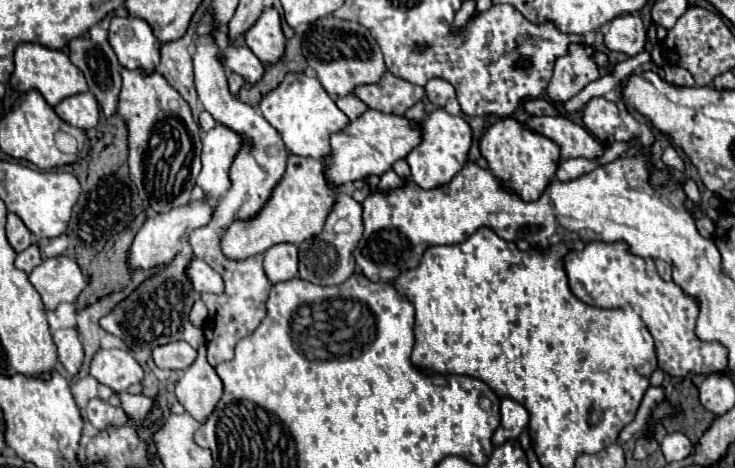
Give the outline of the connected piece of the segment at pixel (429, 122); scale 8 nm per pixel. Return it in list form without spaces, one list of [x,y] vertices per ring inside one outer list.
[[[444,108],[434,110],[430,116],[422,120],[422,144],[416,146],[406,156],[406,162],[412,170],[412,180],[424,190],[448,184],[464,168],[468,160],[470,142],[472,142],[472,130],[464,118],[452,116]]]

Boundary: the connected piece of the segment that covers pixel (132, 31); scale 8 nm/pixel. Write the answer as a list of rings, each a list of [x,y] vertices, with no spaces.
[[[114,16],[108,34],[108,42],[124,68],[154,72],[154,62],[160,62],[160,44],[144,20]]]

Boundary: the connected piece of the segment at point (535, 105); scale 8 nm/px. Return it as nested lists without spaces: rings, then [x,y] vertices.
[[[528,98],[524,102],[524,110],[532,116],[556,116],[558,110],[550,100],[542,100],[542,98]]]

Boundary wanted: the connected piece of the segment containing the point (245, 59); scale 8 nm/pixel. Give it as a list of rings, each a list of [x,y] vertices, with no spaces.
[[[218,31],[215,35],[215,43],[226,56],[226,66],[240,74],[248,84],[256,84],[262,80],[266,66],[254,56],[254,52],[248,46],[235,46],[229,44],[227,34]]]

